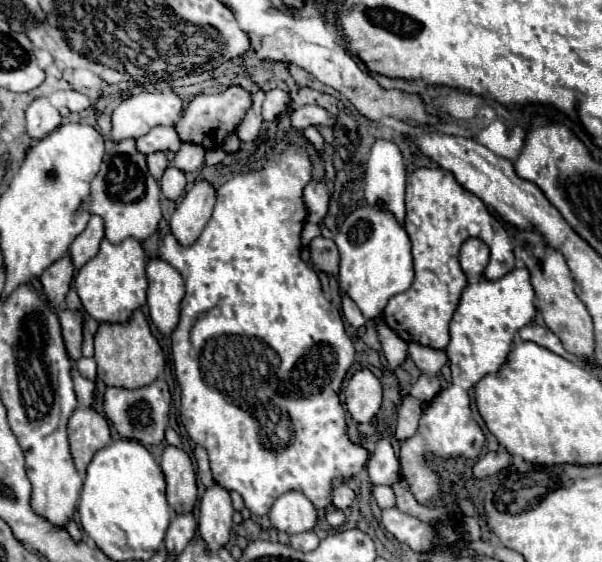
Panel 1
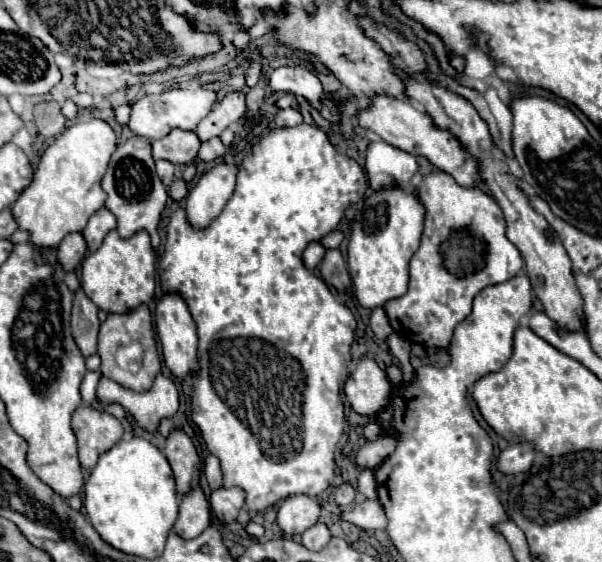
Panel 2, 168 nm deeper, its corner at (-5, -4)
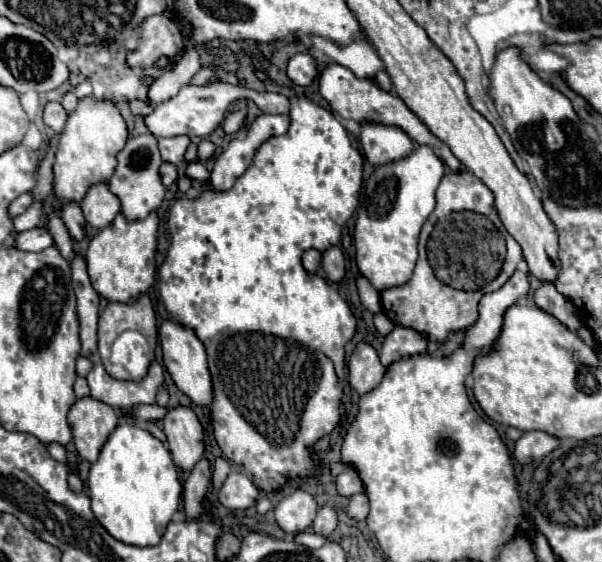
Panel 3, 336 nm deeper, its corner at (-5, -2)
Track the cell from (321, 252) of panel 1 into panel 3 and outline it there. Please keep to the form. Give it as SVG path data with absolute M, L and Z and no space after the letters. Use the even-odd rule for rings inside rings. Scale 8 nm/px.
M330 247L322 255L322 269L330 281L340 281L345 275L346 262L340 247Z

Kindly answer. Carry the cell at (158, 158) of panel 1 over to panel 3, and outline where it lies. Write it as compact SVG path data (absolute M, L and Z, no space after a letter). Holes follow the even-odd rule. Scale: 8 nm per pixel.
M162 163L162 167L160 167L160 175L162 175L162 183L164 183L166 187L170 187L170 185L178 179L176 167L170 165L170 163Z

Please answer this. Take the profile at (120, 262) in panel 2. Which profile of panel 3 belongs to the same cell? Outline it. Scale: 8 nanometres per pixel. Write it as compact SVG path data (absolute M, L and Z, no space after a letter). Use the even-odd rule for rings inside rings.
M122 213L116 215L112 225L104 227L88 245L86 251L86 263L88 263L88 275L98 295L102 295L108 301L120 301L130 303L136 301L140 295L144 295L156 275L156 231L158 231L158 217L156 213L150 213L142 221L126 221Z

